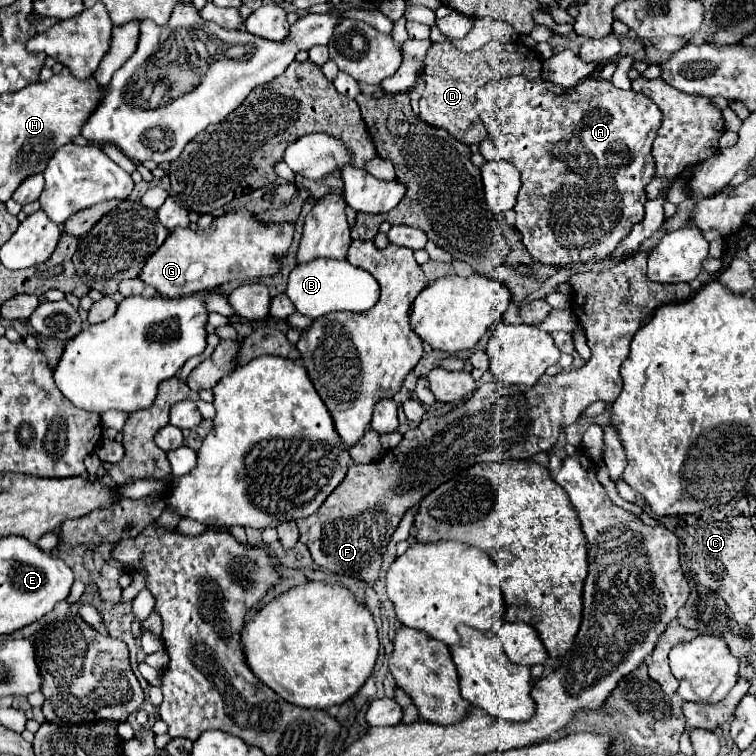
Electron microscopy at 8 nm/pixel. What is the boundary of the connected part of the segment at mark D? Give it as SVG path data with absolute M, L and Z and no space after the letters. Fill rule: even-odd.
M442 41L442 43L432 43L432 47L424 57L426 89L420 99L420 117L434 127L446 129L450 135L454 135L458 141L466 145L480 143L488 135L478 113L476 115L474 111L476 89L478 93L478 89L490 81L500 81L500 79L518 77L518 75L548 89L546 81L542 81L540 77L542 61L534 49L528 49L518 41L510 41L502 45L496 41L490 41L479 50L476 50L476 53L460 53L458 49L454 49L450 41Z

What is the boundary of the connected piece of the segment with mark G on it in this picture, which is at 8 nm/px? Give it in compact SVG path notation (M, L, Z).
M230 211L212 221L208 229L176 229L168 235L164 245L146 261L146 267L140 273L140 279L146 285L152 285L164 297L186 297L196 291L212 291L228 281L248 281L258 277L272 277L280 271L282 259L286 257L294 239L292 223L262 223L250 211Z

